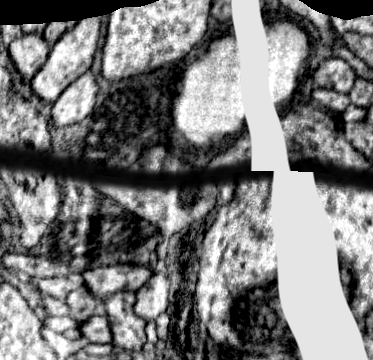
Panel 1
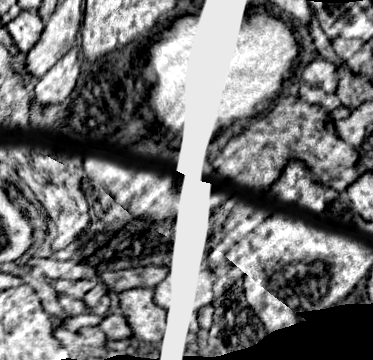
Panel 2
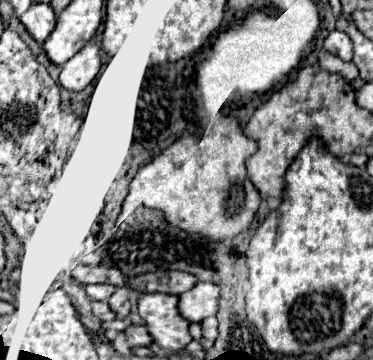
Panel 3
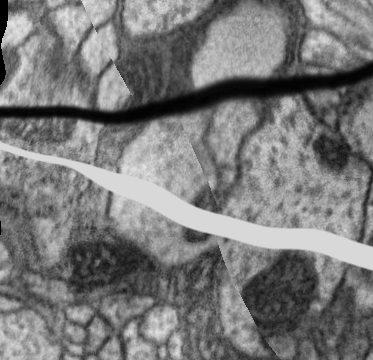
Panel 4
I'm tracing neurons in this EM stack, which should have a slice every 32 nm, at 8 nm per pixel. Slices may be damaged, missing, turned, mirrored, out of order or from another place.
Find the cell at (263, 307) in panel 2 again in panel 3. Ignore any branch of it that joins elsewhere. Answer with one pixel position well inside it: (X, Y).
(312, 273)

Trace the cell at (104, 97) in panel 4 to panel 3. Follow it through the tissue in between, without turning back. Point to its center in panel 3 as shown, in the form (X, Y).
(79, 73)

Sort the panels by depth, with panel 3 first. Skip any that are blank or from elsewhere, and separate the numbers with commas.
3, 2, 1, 4

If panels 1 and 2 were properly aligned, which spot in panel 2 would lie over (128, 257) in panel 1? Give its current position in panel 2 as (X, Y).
(139, 263)

